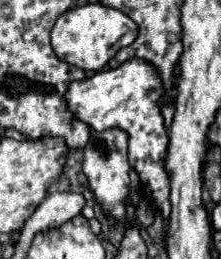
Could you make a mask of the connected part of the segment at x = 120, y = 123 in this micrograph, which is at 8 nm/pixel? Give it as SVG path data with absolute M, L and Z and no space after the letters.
M128 59L116 69L98 71L96 75L72 83L66 91L66 101L70 111L88 123L94 131L106 131L112 127L120 127L130 135L128 161L140 177L142 197L168 221L170 215L170 185L168 175L164 171L164 157L168 147L168 131L164 127L164 117L160 111L160 97L164 95L162 79L158 69L144 59Z

